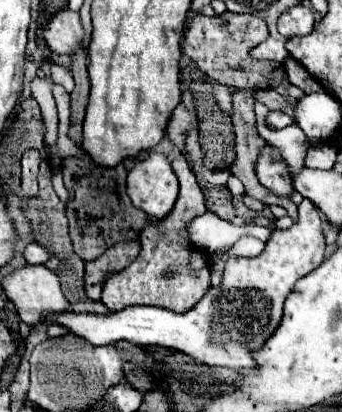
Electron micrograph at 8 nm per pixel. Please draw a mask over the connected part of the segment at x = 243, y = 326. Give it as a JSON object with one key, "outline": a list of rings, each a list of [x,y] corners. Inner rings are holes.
{"outline":[[[303,200],[299,204],[299,218],[297,222],[287,228],[287,230],[273,230],[267,248],[263,250],[261,256],[257,258],[231,257],[225,264],[225,276],[219,288],[209,288],[207,294],[187,312],[173,312],[167,308],[157,308],[157,306],[129,306],[119,312],[109,312],[109,314],[75,314],[75,312],[65,312],[65,314],[49,314],[45,318],[47,322],[57,322],[69,328],[73,334],[85,338],[93,346],[105,346],[105,344],[115,344],[119,340],[127,340],[139,346],[163,346],[171,350],[179,350],[189,354],[201,364],[207,366],[225,366],[233,368],[237,372],[255,372],[257,362],[253,360],[253,352],[259,350],[279,328],[281,318],[283,318],[283,302],[285,298],[293,292],[295,282],[307,276],[311,270],[315,270],[325,256],[325,238],[323,238],[323,220],[313,206],[313,202]]]}

